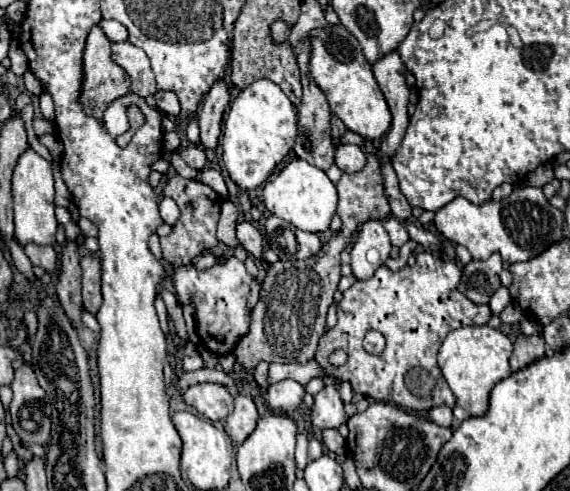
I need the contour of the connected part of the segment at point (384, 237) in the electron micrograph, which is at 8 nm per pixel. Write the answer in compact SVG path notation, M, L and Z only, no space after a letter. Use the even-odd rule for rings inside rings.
M369 218L367 222L363 222L353 240L353 250L351 250L353 274L359 280L371 278L373 272L381 264L385 264L389 252L391 252L391 242L387 230L383 228L381 220Z

